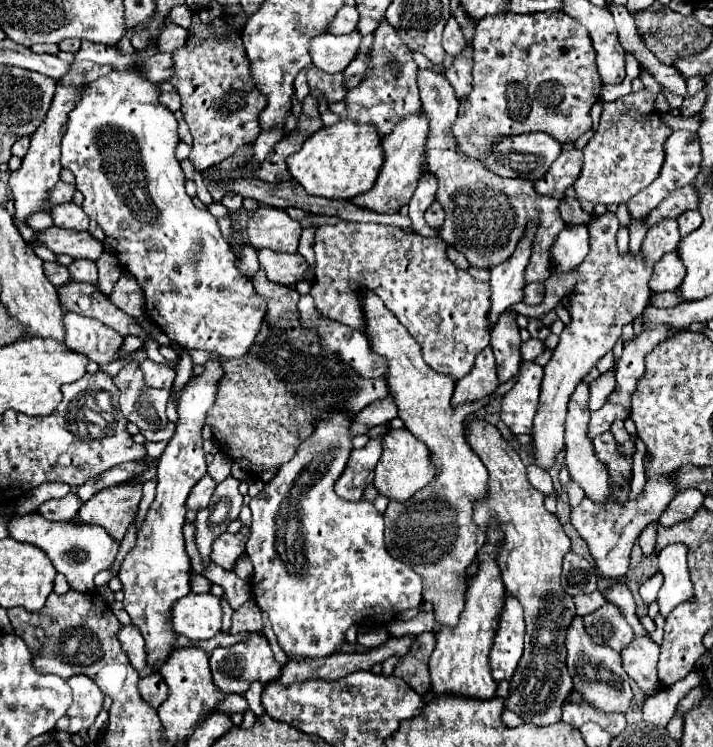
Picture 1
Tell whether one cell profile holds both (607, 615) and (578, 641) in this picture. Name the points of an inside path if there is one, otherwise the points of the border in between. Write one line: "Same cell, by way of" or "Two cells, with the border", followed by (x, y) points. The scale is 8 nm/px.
Two cells, with the border (582, 617), (582, 622), (586, 634), (589, 635), (589, 637), (593, 639), (595, 643), (598, 643), (602, 646), (611, 647), (613, 651), (620, 652)

